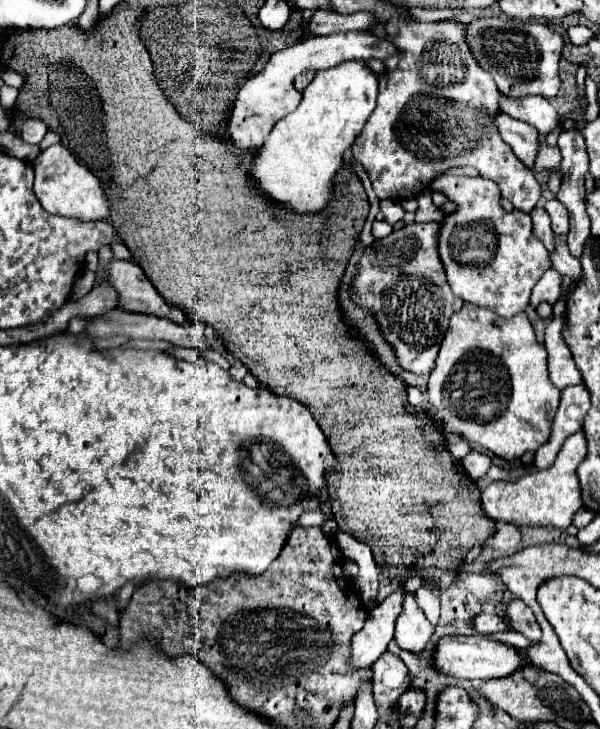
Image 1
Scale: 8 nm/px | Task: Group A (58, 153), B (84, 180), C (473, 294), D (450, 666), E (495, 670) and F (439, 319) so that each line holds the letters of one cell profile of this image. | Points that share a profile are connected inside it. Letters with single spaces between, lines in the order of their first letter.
A B
C
D E
F

